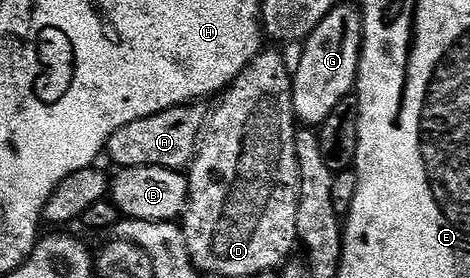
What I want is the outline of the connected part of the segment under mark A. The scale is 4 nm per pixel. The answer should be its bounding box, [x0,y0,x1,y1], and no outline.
[106,103,206,170]

